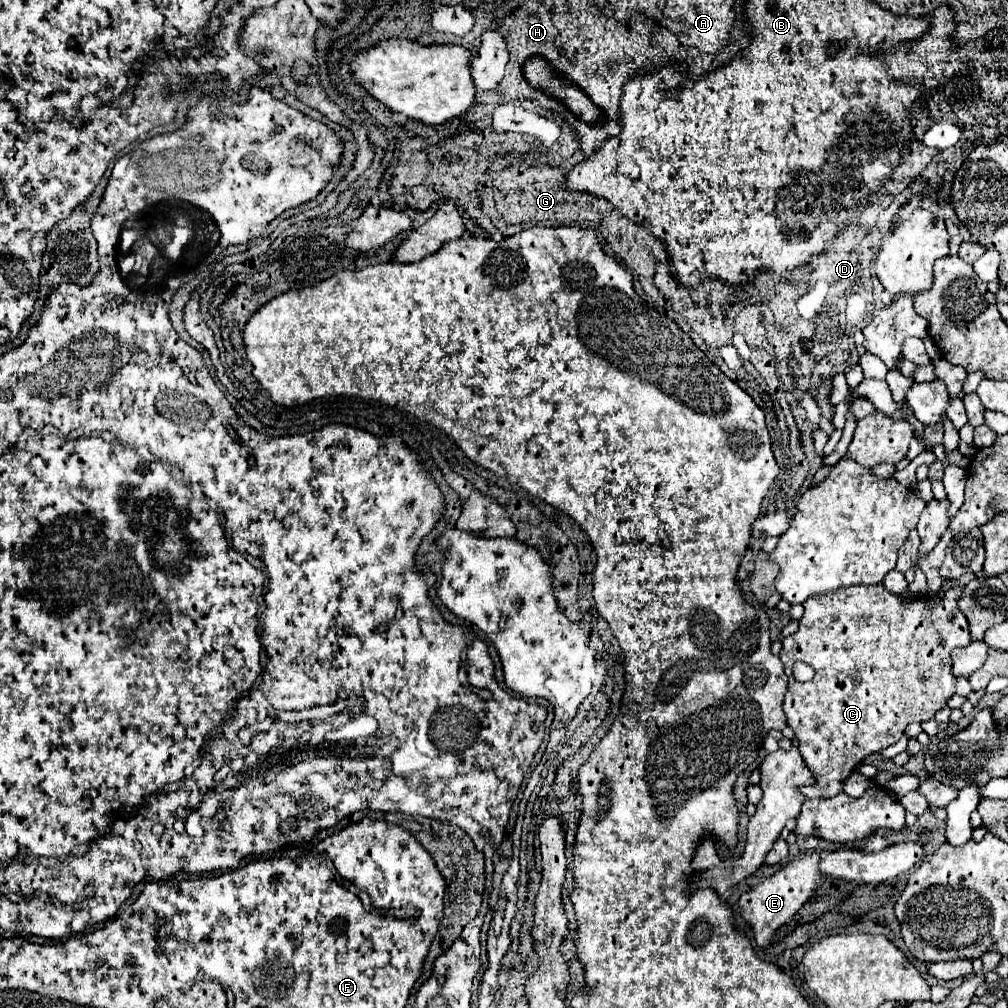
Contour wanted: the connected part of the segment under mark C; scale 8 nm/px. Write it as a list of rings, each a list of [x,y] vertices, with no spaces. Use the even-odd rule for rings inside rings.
[[[883,585],[847,587],[813,595],[803,603],[805,613],[799,621],[799,629],[783,639],[779,659],[789,677],[783,703],[787,725],[795,731],[799,751],[815,775],[815,785],[803,787],[805,797],[835,797],[843,791],[847,777],[867,755],[893,745],[909,723],[929,721],[939,709],[947,707],[947,701],[955,695],[957,681],[951,673],[951,651],[971,643],[967,617],[957,605],[961,589],[963,585],[947,589],[935,607],[929,607],[925,597],[905,599],[887,591]],[[797,661],[805,661],[815,669],[811,681],[801,683],[793,677],[793,663]]]

